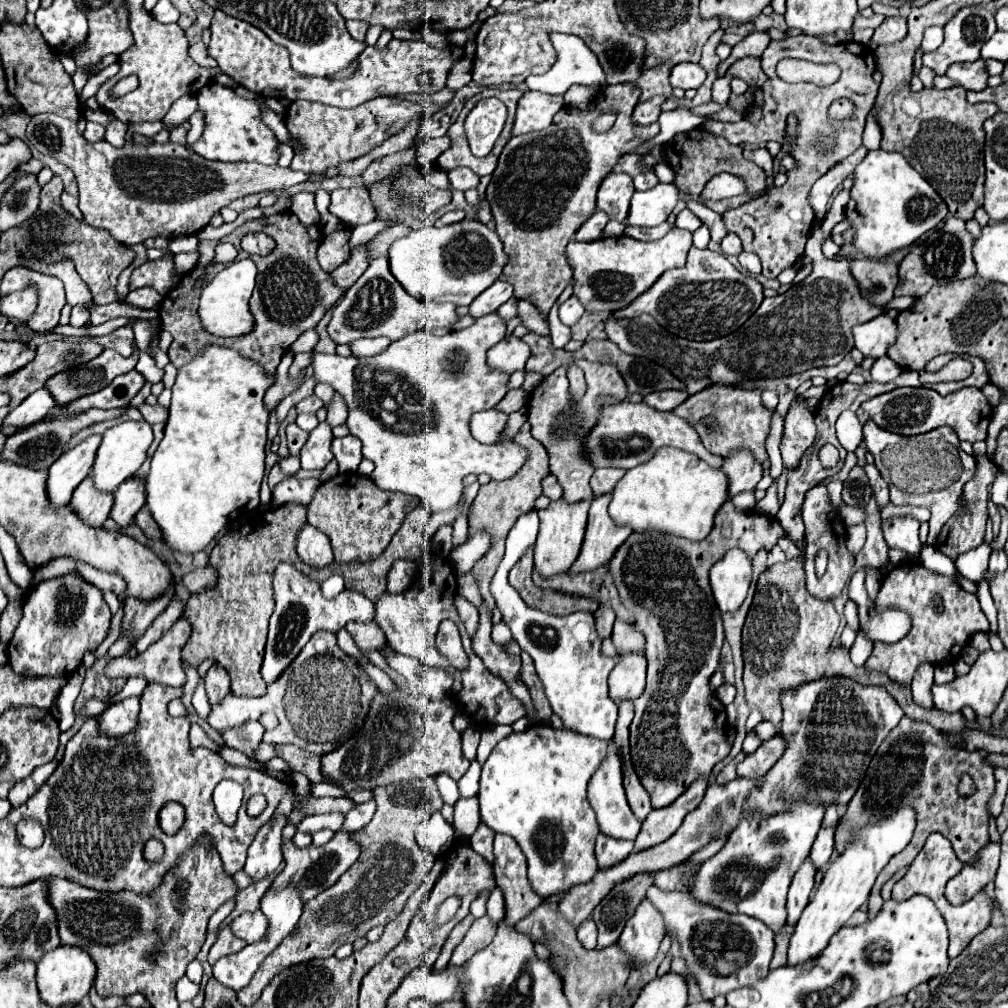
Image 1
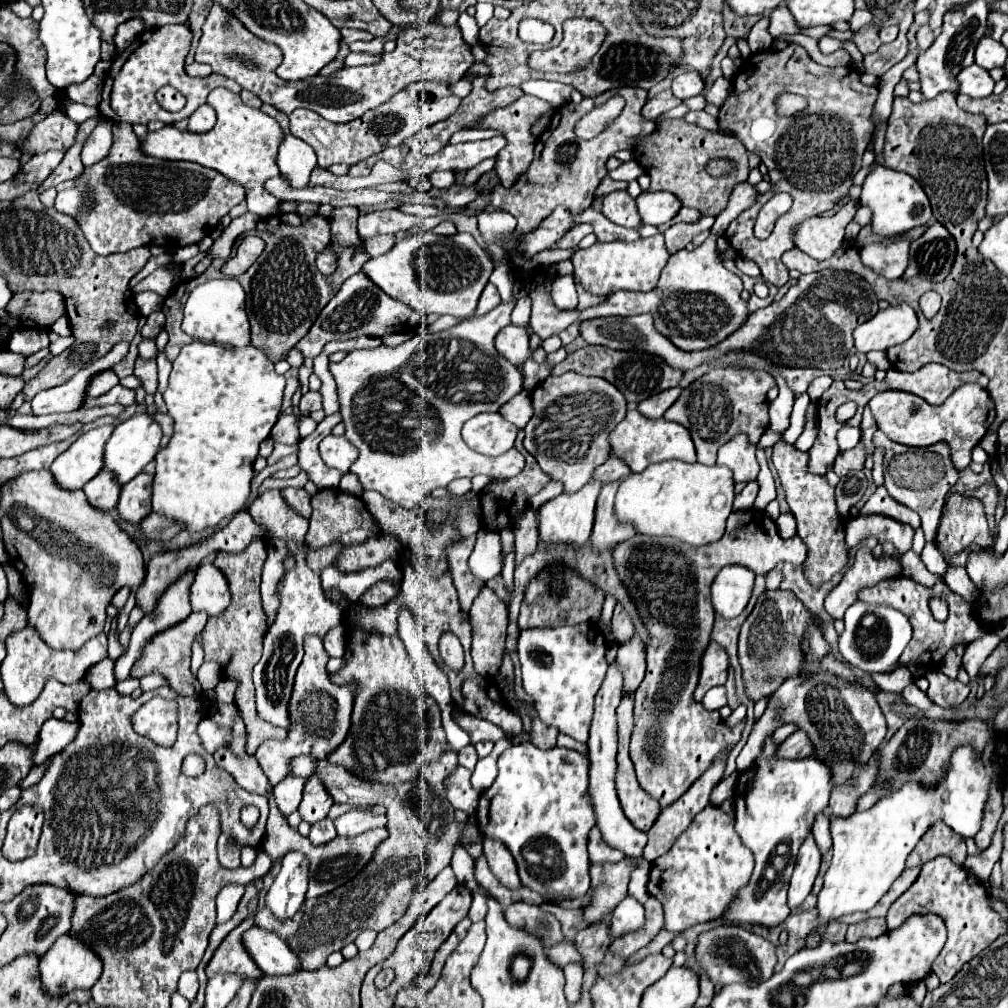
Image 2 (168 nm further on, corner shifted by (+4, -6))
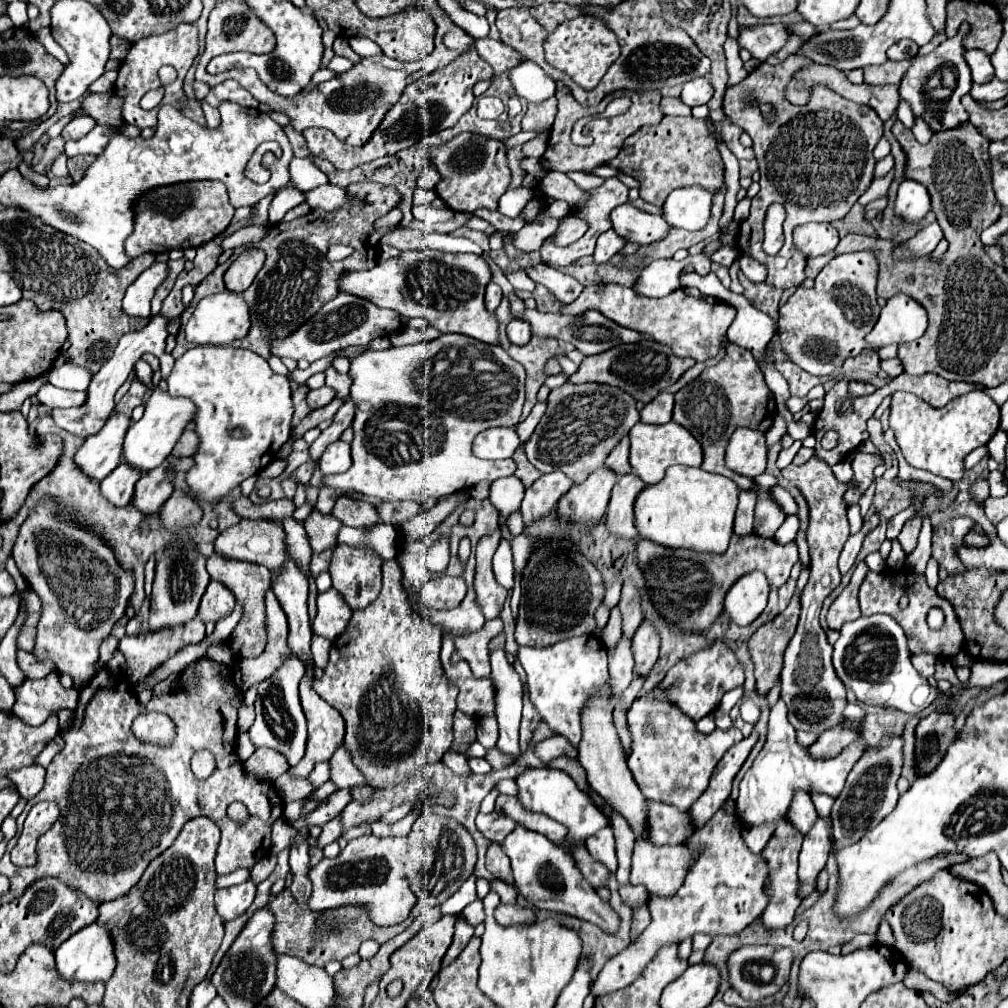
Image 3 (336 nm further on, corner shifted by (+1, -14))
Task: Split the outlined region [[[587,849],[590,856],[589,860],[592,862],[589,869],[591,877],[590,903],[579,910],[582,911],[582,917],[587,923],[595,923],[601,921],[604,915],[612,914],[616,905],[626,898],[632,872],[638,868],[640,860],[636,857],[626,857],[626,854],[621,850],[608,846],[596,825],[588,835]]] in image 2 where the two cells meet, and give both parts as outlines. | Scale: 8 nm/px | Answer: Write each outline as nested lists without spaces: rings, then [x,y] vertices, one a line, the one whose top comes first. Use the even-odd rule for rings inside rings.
[[[596,825],[588,835],[588,853],[590,862],[596,865],[606,865],[609,863],[620,862],[621,859],[626,857],[626,854],[621,850],[608,846],[601,836],[601,832]]]
[[[624,857],[620,862],[606,865],[591,864],[590,903],[579,910],[587,923],[601,921],[604,915],[613,913],[616,905],[628,895],[632,872],[638,868],[640,860]]]

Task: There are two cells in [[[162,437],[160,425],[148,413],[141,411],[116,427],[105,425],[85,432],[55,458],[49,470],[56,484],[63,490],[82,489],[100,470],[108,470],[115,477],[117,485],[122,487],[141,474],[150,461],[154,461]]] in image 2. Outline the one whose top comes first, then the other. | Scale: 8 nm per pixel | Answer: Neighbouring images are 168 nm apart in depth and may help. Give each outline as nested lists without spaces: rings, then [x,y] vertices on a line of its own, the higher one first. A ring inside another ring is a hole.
[[[145,411],[138,412],[128,420],[118,424],[110,438],[104,445],[103,470],[113,474],[119,486],[130,482],[136,475],[141,474],[143,468],[150,461],[154,461],[156,451],[159,449],[161,438],[163,437],[160,425],[152,420],[151,416]]]
[[[115,426],[89,430],[74,441],[49,467],[56,484],[63,490],[80,490],[103,470],[104,445]]]

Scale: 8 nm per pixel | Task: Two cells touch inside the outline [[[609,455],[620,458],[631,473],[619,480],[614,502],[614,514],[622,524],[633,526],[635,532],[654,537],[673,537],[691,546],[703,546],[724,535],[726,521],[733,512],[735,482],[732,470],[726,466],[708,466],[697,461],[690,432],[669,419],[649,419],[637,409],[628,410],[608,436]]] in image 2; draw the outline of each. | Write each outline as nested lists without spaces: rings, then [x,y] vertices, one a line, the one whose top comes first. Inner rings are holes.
[[[637,409],[628,410],[624,418],[616,423],[608,436],[609,455],[620,458],[630,468],[631,473],[643,472],[650,464],[663,460],[682,460],[696,463],[697,453],[690,432],[684,426],[669,419],[649,419]]]
[[[663,460],[619,480],[614,514],[639,534],[673,537],[691,546],[703,546],[724,535],[727,518],[733,512],[734,485],[732,470],[726,466]]]

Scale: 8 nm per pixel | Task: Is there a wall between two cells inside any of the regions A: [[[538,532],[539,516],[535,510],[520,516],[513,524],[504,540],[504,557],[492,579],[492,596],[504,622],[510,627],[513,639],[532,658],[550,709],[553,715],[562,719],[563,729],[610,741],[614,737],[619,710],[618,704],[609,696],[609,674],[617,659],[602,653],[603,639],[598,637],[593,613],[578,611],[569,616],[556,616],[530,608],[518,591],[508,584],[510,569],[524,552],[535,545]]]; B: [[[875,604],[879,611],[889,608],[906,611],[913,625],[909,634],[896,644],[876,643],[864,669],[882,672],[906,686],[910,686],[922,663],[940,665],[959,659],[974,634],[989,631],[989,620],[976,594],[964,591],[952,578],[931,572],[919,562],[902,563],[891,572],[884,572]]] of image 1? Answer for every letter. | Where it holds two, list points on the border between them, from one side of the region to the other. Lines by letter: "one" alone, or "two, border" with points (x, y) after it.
A: one
B: one

